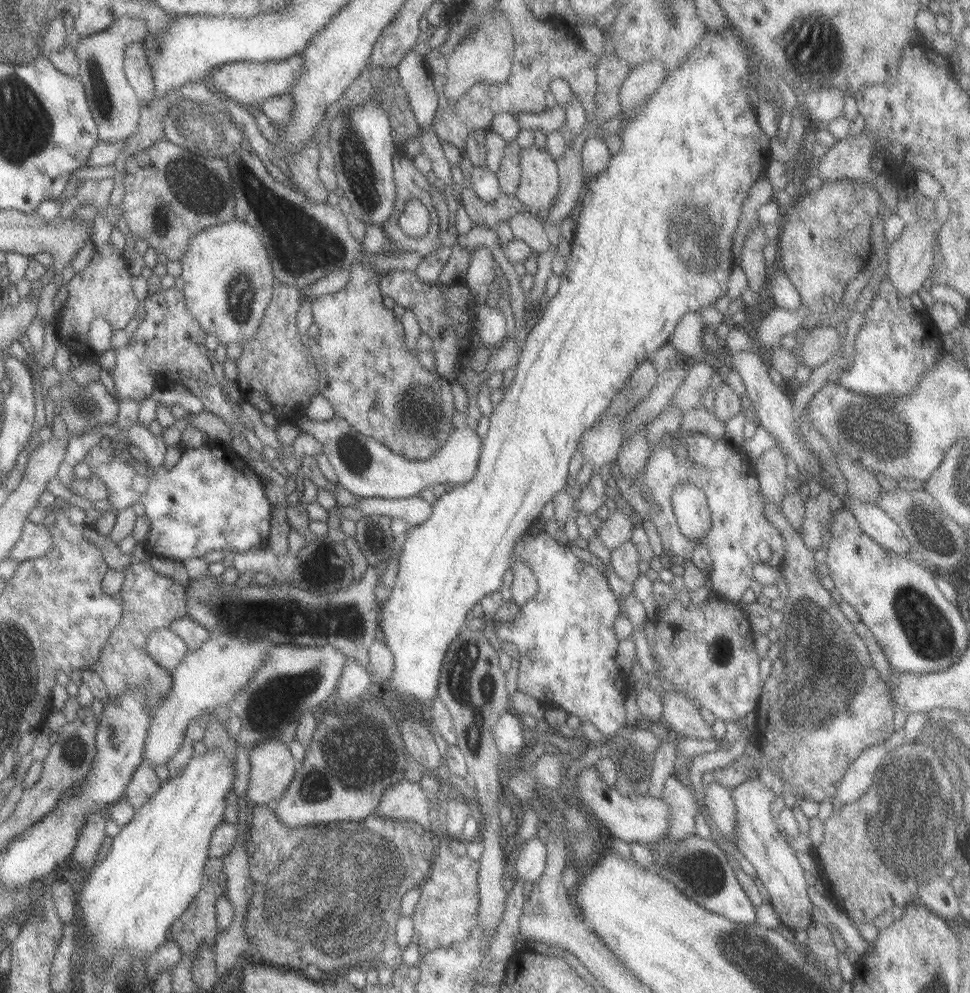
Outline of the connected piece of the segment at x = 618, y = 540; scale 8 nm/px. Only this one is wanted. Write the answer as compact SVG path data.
M616 509L608 513L607 519L601 521L599 528L596 529L596 536L603 547L611 552L613 549L625 544L625 542L630 541L634 525L627 515Z

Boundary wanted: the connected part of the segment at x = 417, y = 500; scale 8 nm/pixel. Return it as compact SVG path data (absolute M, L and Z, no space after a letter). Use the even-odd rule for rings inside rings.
M334 486L334 497L338 506L355 507L363 516L383 515L399 518L405 522L407 530L418 526L428 518L431 505L418 494L407 498L359 498L344 488Z

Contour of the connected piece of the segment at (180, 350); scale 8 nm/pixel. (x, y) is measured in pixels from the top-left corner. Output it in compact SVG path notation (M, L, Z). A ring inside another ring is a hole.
M171 287L148 293L143 298L143 318L128 337L128 343L115 349L115 367L111 370L111 378L117 402L128 399L140 402L151 396L154 390L167 390L171 384L179 384L187 388L203 406L203 410L219 417L229 429L231 438L235 436L245 439L251 451L262 452L263 445L251 430L241 424L237 414L231 408L220 384L215 380L212 365L208 361L204 338L206 332L187 310L181 289ZM165 294L173 298L173 314L165 301Z

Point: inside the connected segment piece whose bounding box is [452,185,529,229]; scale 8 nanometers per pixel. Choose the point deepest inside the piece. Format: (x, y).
(491, 214)

